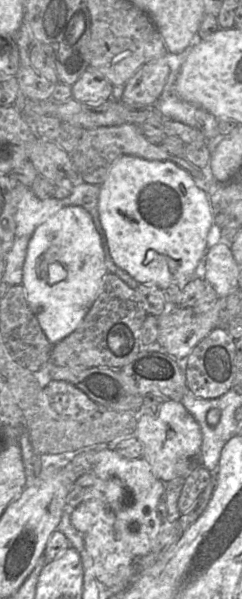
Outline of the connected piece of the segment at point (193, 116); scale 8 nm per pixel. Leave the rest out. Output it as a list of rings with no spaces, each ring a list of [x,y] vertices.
[[[189,48],[181,54],[171,55],[170,73],[154,107],[167,119],[198,129],[207,140],[207,147],[212,153],[219,139],[224,137],[218,133],[217,118],[204,108],[180,99],[175,92],[176,80],[188,52]]]

